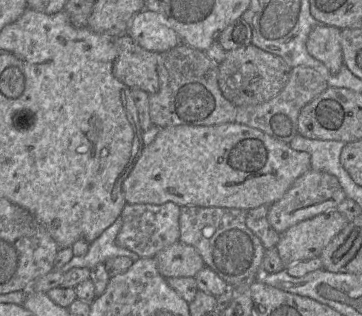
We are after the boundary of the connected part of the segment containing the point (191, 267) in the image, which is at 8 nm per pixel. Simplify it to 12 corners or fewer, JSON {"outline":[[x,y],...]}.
{"outline":[[180,241],[153,258],[166,279],[195,277],[205,267]]}

